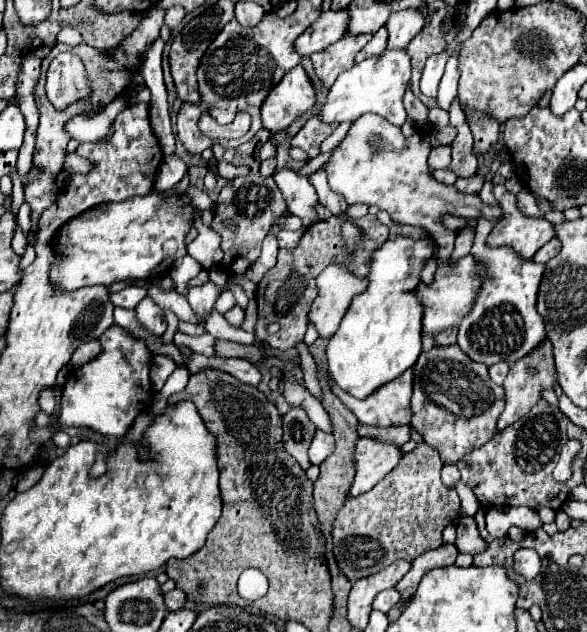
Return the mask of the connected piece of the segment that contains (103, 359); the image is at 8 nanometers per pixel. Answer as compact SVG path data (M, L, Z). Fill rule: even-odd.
M111 325L99 337L99 343L103 351L83 367L75 369L67 379L59 401L61 409L57 423L61 427L89 427L105 433L109 437L107 449L115 449L115 439L127 433L129 425L143 409L145 399L151 393L151 351L147 351L147 343L143 343L143 339L131 339L127 331L115 325Z

